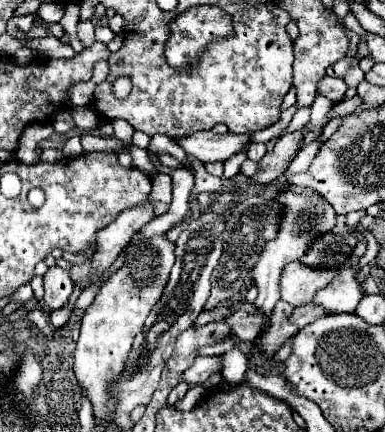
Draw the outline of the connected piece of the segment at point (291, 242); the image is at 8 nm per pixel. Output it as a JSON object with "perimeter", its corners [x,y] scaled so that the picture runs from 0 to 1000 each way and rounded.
{"perimeter":[[[732,442],[722,456],[717,456],[738,484],[732,484],[732,516],[727,516],[727,539],[712,558],[696,558],[665,618],[655,623],[655,637],[660,637],[660,650],[665,650],[665,664],[670,664],[670,688],[660,697],[660,711],[681,725],[681,738],[701,738],[701,725],[717,706],[717,697],[727,692],[727,678],[722,678],[722,646],[727,646],[727,627],[743,609],[753,604],[774,604],[790,581],[800,576],[800,567],[831,544],[831,539],[847,539],[847,535],[862,535],[868,516],[873,516],[873,493],[862,484],[862,475],[836,461],[831,451],[816,451],[816,456],[784,456],[784,451],[764,451],[753,442]]]}

